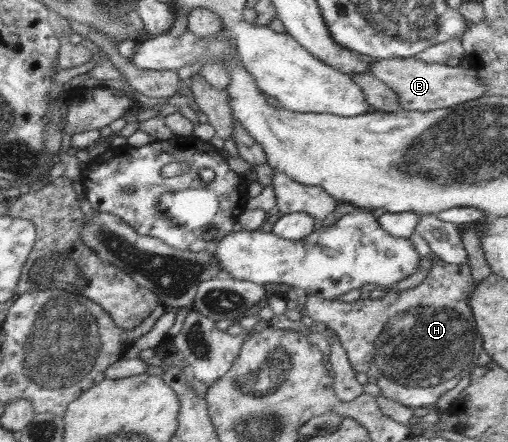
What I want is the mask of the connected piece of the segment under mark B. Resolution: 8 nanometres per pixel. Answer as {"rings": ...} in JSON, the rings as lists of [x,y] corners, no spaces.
{"rings":[[[416,57],[373,59],[369,65],[369,71],[399,95],[399,105],[402,111],[424,112],[450,108],[485,94],[485,85],[479,79],[475,69],[465,70],[460,66],[449,67],[443,63],[426,63]]]}

